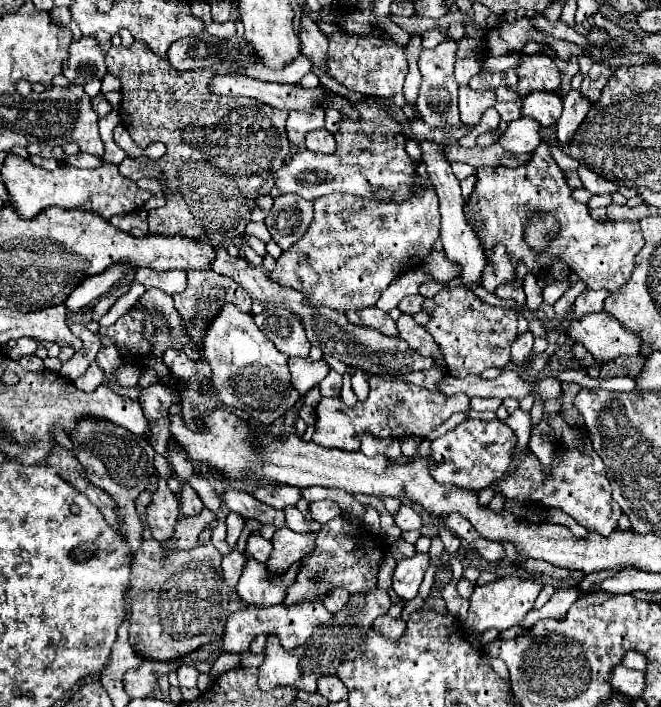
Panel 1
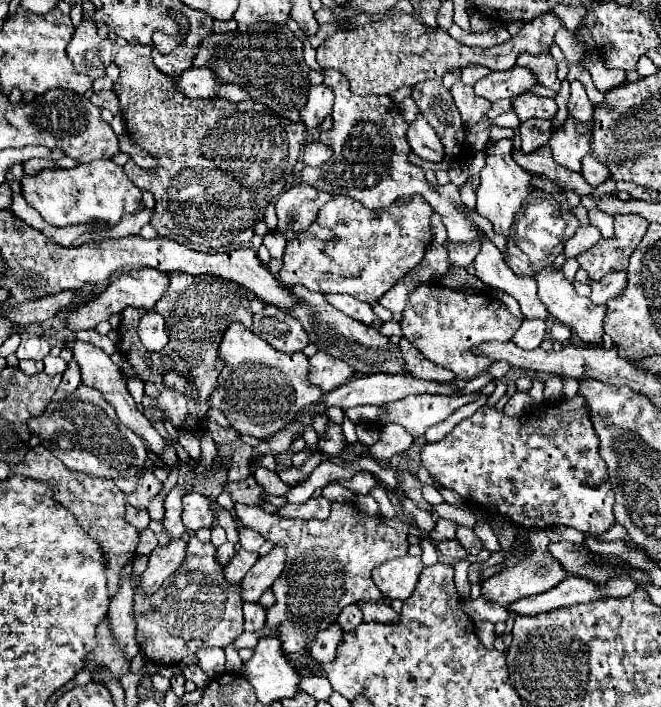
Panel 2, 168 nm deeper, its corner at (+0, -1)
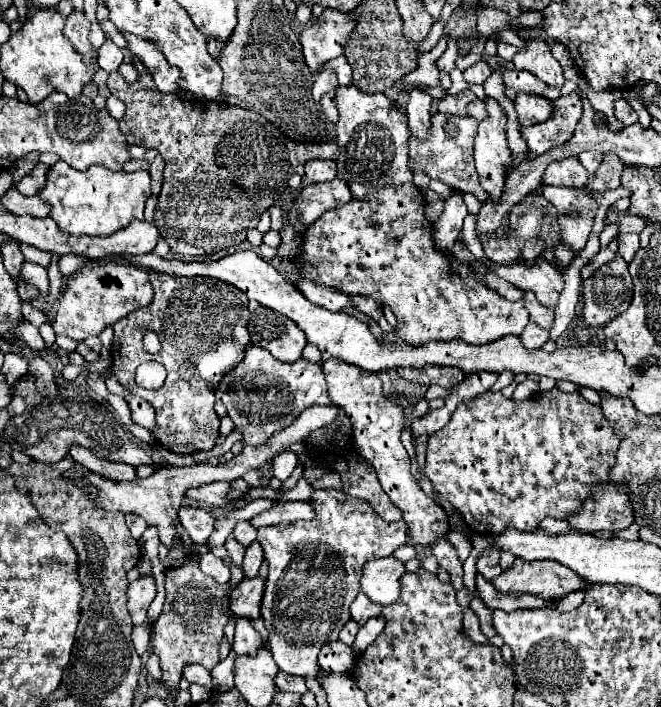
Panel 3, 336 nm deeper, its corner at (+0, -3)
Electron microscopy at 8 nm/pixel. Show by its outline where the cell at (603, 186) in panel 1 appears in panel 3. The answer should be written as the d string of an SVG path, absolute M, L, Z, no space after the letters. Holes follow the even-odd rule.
M581 152L577 158L579 158L581 164L587 168L589 176L593 176L593 174L599 170L601 162L603 162L603 154L597 154L597 152Z

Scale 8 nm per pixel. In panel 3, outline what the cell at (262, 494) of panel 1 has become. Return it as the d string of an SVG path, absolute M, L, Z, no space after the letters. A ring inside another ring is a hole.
M213 482L213 484L205 484L205 486L199 486L199 488L191 488L187 490L187 496L195 498L195 500L201 500L209 506L229 506L229 504L235 504L235 500L229 498L229 492L231 492L231 484L229 482Z

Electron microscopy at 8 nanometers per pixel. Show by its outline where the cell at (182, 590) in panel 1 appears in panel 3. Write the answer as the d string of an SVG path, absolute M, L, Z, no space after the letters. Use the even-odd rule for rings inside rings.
M189 556L189 562L183 566L165 570L165 604L161 616L153 624L149 644L153 654L159 656L165 688L177 688L185 664L201 664L207 666L207 670L213 670L219 662L217 656L223 628L231 618L235 618L227 606L231 590L231 584L219 584L211 576L205 576L199 568L197 556Z

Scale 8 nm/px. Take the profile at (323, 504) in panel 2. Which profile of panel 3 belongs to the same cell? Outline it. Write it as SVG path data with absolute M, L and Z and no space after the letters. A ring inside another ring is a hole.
M305 500L305 502L281 502L277 506L273 506L271 510L257 514L251 520L251 524L255 528L261 528L261 526L289 524L289 522L295 522L295 520L313 520L315 516L317 516L315 508L309 500Z

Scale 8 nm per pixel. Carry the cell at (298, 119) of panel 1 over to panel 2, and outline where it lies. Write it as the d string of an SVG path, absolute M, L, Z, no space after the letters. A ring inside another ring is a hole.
M317 84L309 88L307 106L301 112L301 120L307 128L317 128L325 116L331 114L333 106L333 90L327 84Z

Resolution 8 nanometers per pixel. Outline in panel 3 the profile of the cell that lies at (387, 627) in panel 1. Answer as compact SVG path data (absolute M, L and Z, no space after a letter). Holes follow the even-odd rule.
M359 592L359 596L351 604L351 618L357 620L359 624L365 624L369 618L379 616L381 614L381 608L383 608L381 604L373 604L363 592Z

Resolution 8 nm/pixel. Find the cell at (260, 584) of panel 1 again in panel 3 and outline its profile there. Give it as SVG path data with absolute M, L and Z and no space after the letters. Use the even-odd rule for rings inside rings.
M243 616L237 618L237 626L235 626L235 642L233 642L233 650L243 656L253 656L257 652L257 648L263 644L261 634L253 628L251 620L245 620Z

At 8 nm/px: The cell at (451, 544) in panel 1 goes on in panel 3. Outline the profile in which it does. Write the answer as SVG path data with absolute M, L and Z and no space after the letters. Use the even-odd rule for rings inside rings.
M439 538L433 544L431 552L437 558L439 566L445 568L451 574L451 584L455 586L455 590L459 590L463 586L463 568L461 568L461 562L457 560L457 552L449 544L449 540L447 538Z

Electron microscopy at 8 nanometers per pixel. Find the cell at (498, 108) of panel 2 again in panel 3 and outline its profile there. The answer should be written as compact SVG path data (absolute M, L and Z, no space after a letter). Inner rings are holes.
M473 100L471 104L469 104L469 114L475 118L475 120L485 120L485 116L487 116L487 108L485 108L485 102L483 100Z

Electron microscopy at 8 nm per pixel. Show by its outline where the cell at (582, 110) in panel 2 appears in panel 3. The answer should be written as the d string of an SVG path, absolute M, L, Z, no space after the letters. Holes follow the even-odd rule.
M575 92L553 100L553 107L553 116L547 122L521 130L527 148L533 154L543 154L555 146L565 144L573 136L575 126L583 116L581 98Z

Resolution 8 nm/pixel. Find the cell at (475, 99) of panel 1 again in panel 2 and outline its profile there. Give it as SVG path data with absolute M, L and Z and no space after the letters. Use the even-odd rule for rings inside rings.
M455 82L453 88L451 88L451 96L453 96L453 102L457 104L459 112L461 112L461 118L465 122L465 126L473 126L477 124L483 116L485 116L485 110L489 110L491 102L485 100L485 98L479 98L473 88L465 86L463 82Z

